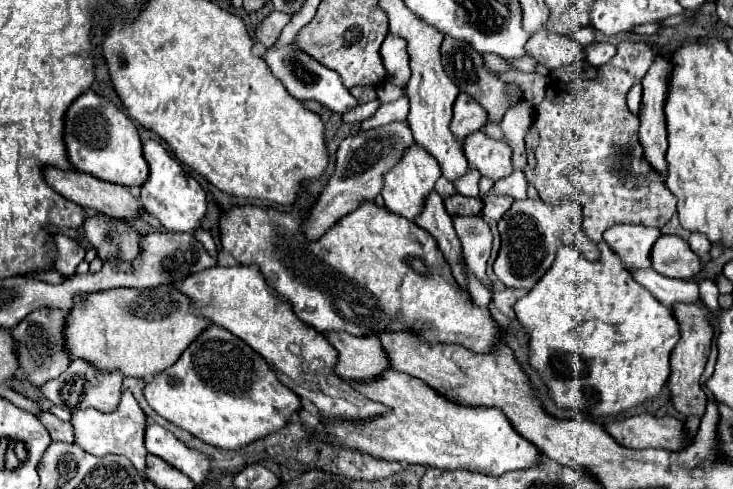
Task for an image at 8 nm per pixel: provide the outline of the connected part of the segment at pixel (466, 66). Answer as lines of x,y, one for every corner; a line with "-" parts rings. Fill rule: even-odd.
448,36
444,38
444,44
440,48
442,52
442,64
444,64
444,70
446,74
458,84
460,90
464,90
466,94
474,96
488,112
488,118
490,120
502,120
504,112
514,104
514,102
508,102
506,98
506,84
500,82
492,72
488,72
482,64
482,56
478,52
474,52
472,48
468,48
468,44
460,44
458,40
448,40

